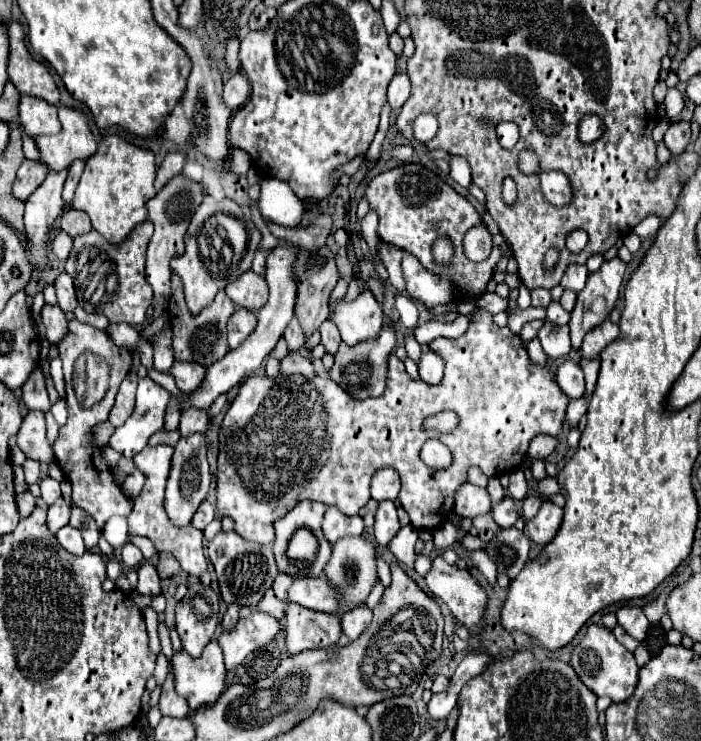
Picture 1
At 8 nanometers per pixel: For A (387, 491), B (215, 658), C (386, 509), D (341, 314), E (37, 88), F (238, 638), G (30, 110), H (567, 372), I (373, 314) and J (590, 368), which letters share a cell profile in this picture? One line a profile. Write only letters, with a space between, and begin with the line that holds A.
A
B
C
D I
E
F
G
H
J

